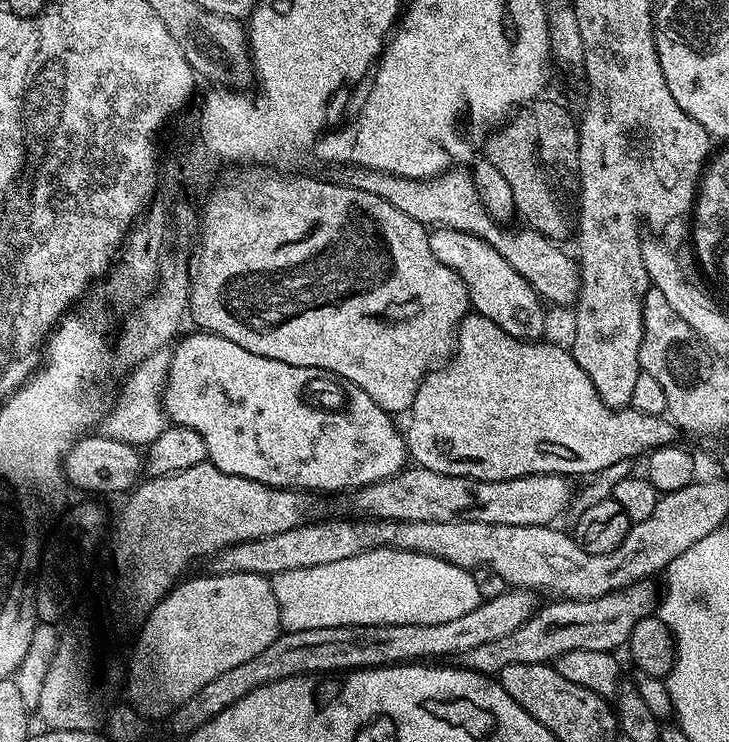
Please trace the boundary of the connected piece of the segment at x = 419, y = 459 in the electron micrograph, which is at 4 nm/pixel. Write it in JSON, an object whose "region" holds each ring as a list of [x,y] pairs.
{"region":[[[469,314],[456,329],[456,347],[454,355],[443,366],[437,367],[424,377],[423,383],[418,388],[418,394],[414,398],[410,409],[410,415],[407,417],[408,428],[406,427],[406,443],[408,446],[408,455],[419,467],[426,470],[434,470],[438,474],[450,474],[451,476],[461,476],[462,478],[470,478],[471,480],[513,480],[514,478],[522,478],[523,476],[566,476],[569,478],[577,478],[576,476],[588,476],[591,472],[604,472],[607,468],[612,468],[615,464],[620,464],[623,460],[632,460],[635,456],[643,457],[652,451],[653,448],[661,448],[664,444],[677,443],[678,429],[671,419],[664,416],[655,416],[654,414],[642,414],[636,408],[631,406],[627,408],[611,408],[606,406],[606,402],[602,402],[602,398],[598,398],[598,390],[594,390],[594,382],[590,382],[590,378],[586,374],[586,370],[582,370],[582,366],[578,366],[578,362],[574,362],[571,351],[567,347],[559,348],[556,344],[544,344],[545,342],[533,342],[531,340],[519,340],[510,334],[506,334],[506,330],[502,330],[502,326],[498,326],[495,322],[490,322],[490,318],[479,314]]]}

